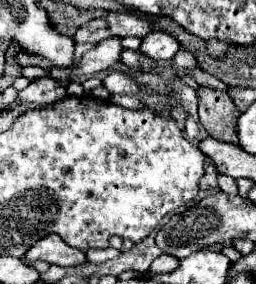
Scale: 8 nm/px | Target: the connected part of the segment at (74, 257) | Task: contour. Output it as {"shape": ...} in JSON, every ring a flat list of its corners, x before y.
{"shape":[[49,235,49,237,39,239,39,241,25,253,25,257,31,259,31,261,41,259,41,261,47,261,47,263,51,263,51,265,65,265,65,267,83,265,83,263,87,261,83,251,77,251,77,249,69,247,59,235]]}

